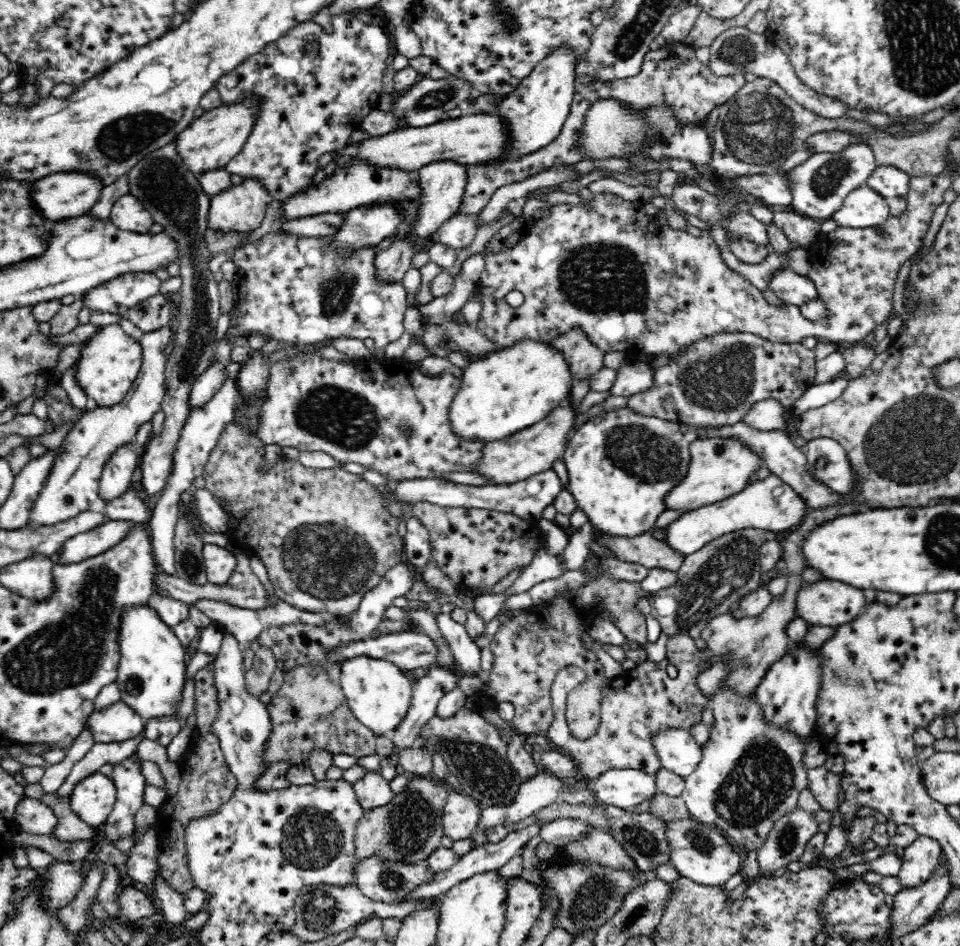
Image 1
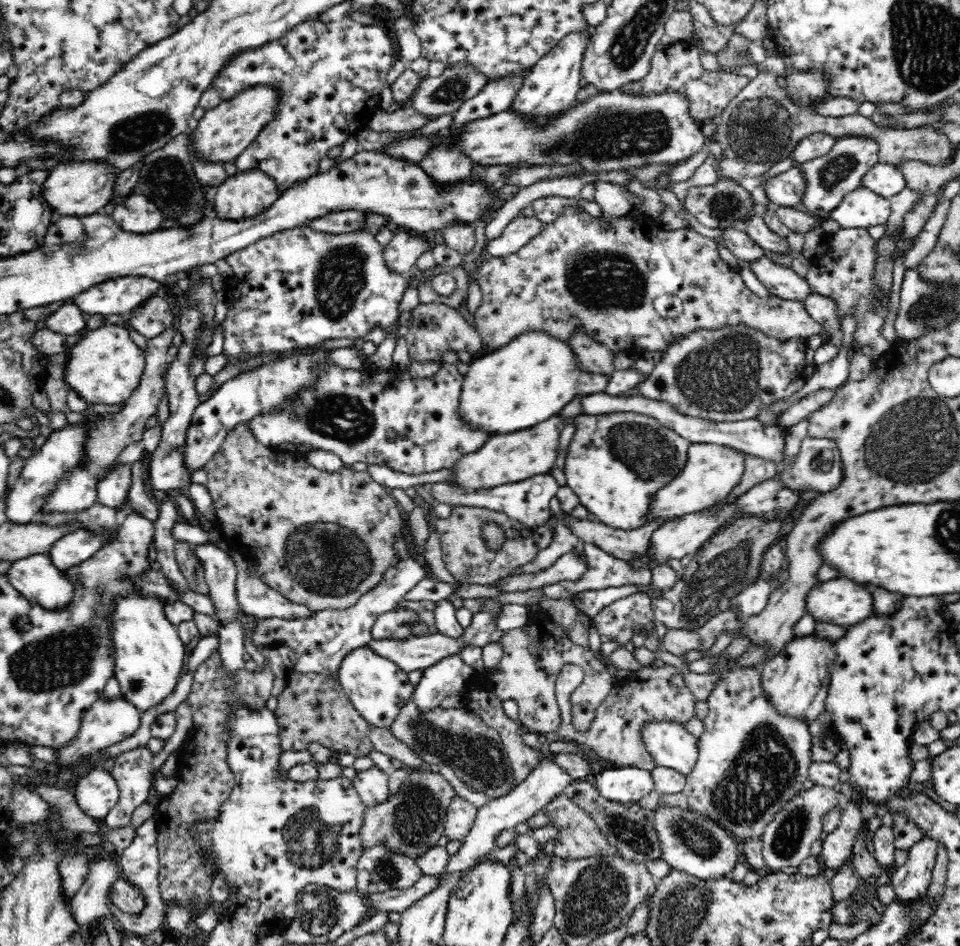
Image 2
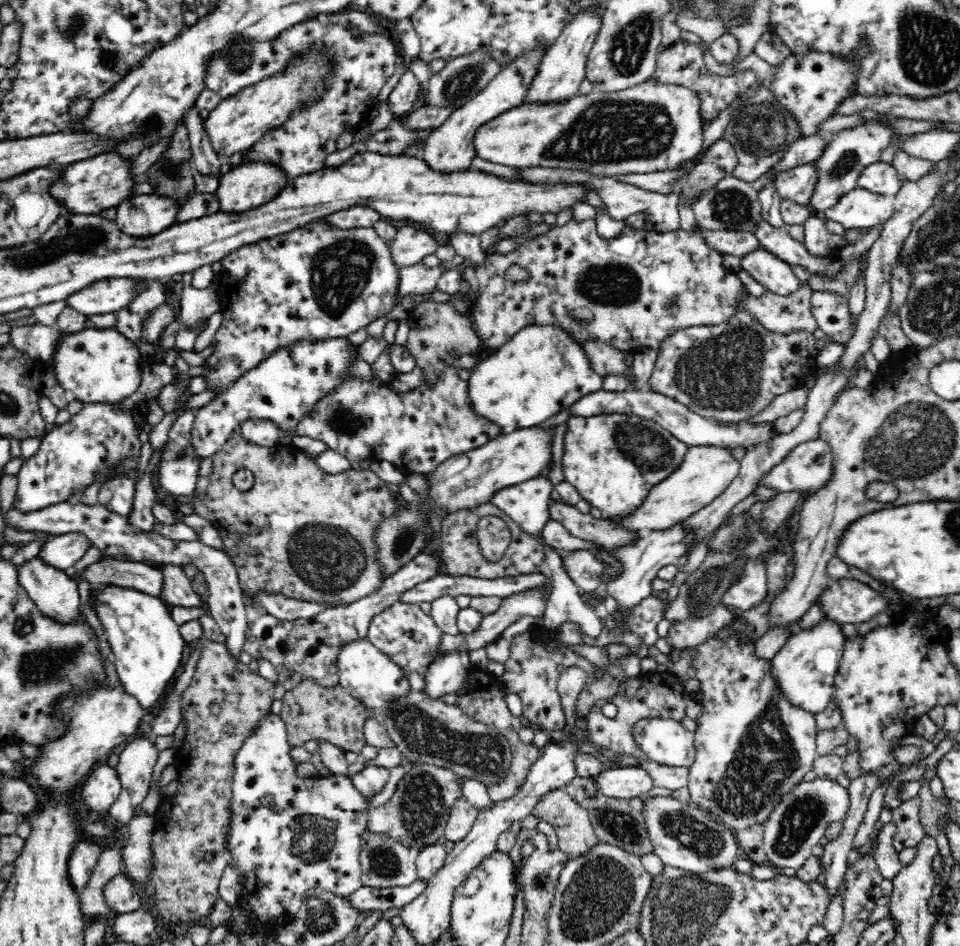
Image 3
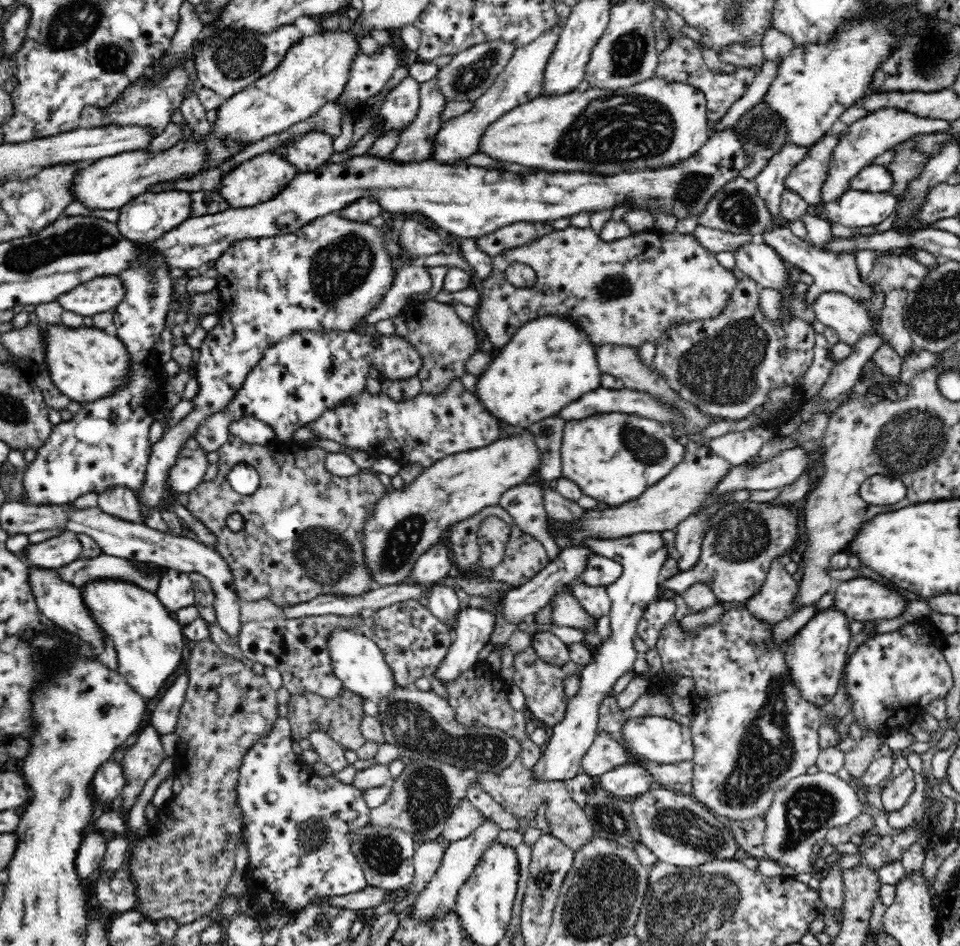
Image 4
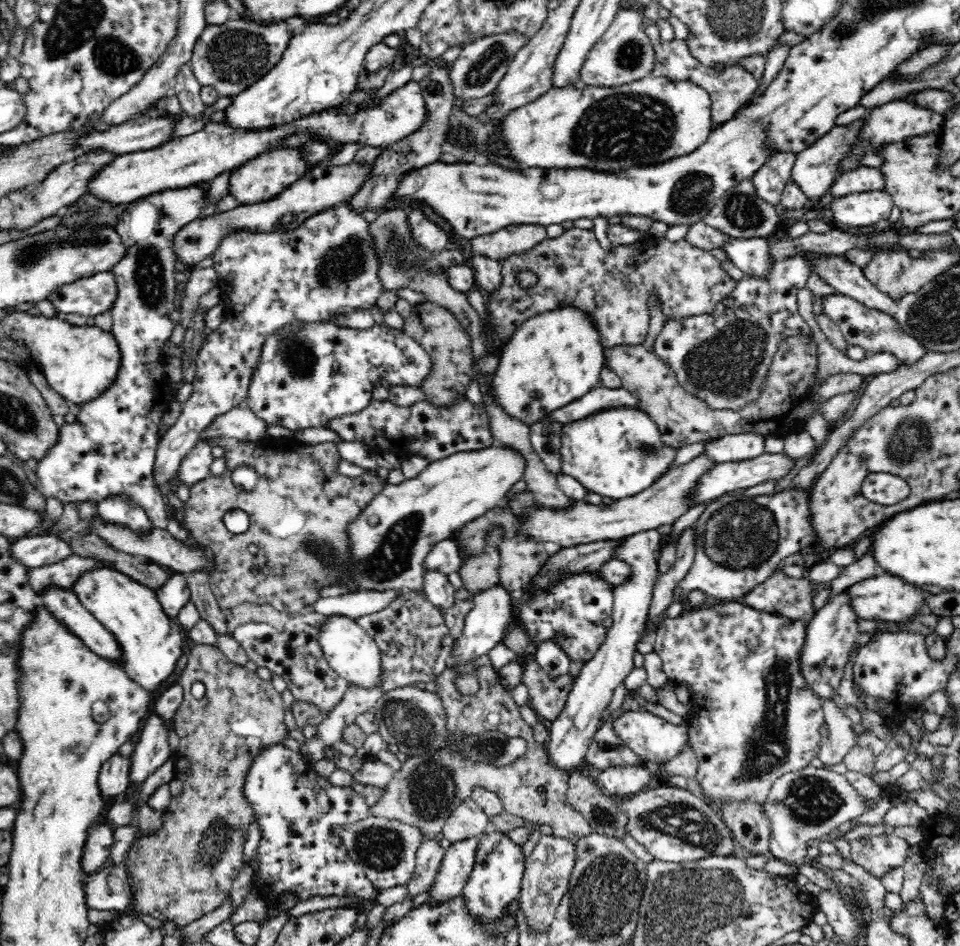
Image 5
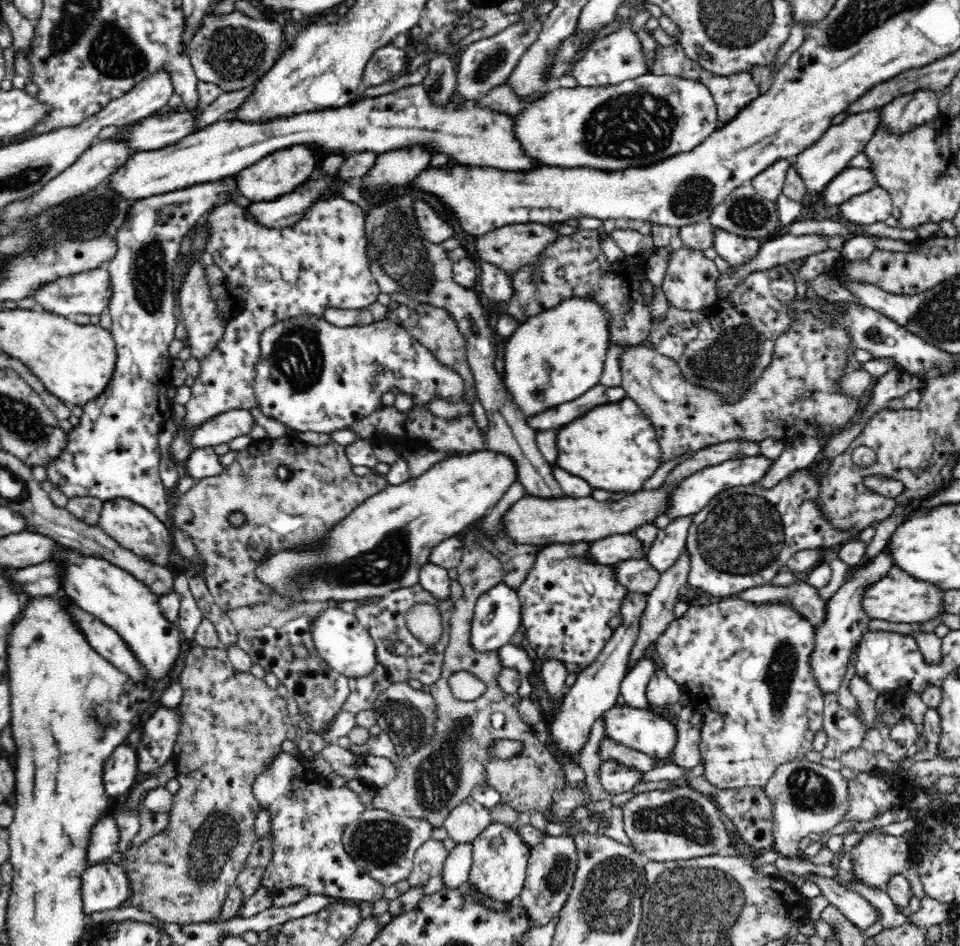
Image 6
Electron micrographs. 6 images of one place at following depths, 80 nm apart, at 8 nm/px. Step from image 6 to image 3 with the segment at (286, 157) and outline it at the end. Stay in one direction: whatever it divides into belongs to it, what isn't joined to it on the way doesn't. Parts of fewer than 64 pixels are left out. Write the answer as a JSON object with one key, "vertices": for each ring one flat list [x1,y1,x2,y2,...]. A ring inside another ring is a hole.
{"vertices":[[246,164,237,166,230,172,223,174,219,180,219,186,215,191,220,203,220,211,226,213,241,213,247,210,254,210,267,202,274,200,281,190,286,188,287,178,281,174,281,170,275,168,273,164]]}

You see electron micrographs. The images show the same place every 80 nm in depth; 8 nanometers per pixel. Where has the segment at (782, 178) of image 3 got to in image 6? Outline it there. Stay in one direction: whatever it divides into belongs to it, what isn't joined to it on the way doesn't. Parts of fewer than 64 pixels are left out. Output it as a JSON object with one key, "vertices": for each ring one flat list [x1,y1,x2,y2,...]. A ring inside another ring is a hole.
{"vertices":[[880,112,855,113,848,117,845,122,832,126,823,138,820,138,811,148,804,150,793,159,796,173,802,178,806,190,810,194,822,195,828,186,840,172,843,172,852,159,862,152,879,126]]}

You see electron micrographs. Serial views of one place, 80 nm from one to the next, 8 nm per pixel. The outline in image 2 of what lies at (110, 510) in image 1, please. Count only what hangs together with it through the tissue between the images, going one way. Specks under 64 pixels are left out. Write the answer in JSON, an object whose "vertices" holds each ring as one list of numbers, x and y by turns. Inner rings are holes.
{"vertices":[[143,450,140,459,134,461,132,464,132,482,128,494,128,504,114,508,116,516,120,519,123,518,127,511,130,513,134,511,138,513,138,515,151,521,158,518,158,505,152,503,152,500,148,497,148,494,146,494,146,490,144,490,143,477,146,470,145,461,147,455,148,452]]}

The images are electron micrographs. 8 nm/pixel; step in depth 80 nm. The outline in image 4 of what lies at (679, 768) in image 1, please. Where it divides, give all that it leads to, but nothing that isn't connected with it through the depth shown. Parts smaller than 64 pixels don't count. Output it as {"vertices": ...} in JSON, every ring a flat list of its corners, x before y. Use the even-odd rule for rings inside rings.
{"vertices":[[646,716,644,718,634,718,626,724,624,736,628,741,631,752,640,754,642,758,652,760,660,765,676,765,678,763,690,763,693,760,693,740,691,728,682,726,673,719,656,716]]}

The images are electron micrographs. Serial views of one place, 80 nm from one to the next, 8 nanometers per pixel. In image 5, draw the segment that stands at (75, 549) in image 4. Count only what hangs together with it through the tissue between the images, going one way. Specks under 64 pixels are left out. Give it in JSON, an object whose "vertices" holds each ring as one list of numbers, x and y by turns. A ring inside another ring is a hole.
{"vertices":[[58,535,21,537,9,546,11,557,30,569,56,564,75,554,68,542]]}

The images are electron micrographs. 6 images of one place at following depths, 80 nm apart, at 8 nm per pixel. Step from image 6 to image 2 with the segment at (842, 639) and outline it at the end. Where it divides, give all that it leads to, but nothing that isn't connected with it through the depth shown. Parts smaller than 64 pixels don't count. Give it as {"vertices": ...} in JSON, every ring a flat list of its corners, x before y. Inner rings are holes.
{"vertices":[[818,636,795,638,786,648,760,666,760,685,764,689,766,701,777,714,810,724,825,712,824,700,830,682,830,667,834,665,835,649,833,642]]}

